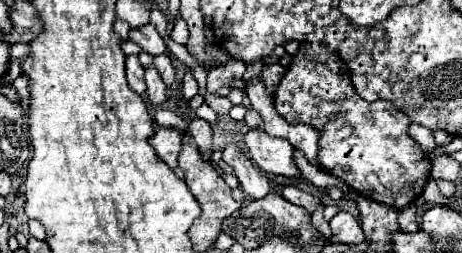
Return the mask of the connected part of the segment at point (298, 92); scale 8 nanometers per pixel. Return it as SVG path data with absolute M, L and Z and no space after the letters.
M337 52L317 54L315 60L301 60L297 64L291 64L273 94L273 106L279 112L279 116L283 116L289 124L309 124L315 130L321 130L319 168L343 180L347 186L355 188L357 194L393 206L395 210L403 210L423 194L423 188L431 172L431 160L421 150L421 146L409 136L411 118L399 112L399 108L393 102L387 100L365 102L355 92L349 68L345 66Z

